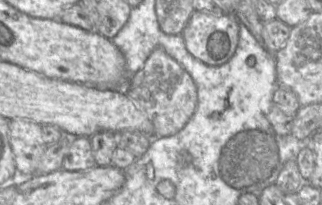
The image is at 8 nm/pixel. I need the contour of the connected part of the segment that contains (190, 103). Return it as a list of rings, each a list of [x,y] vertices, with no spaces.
[[[161,46],[151,52],[144,66],[130,78],[123,90],[153,123],[153,137],[167,137],[179,132],[197,107],[197,88],[192,77]]]

